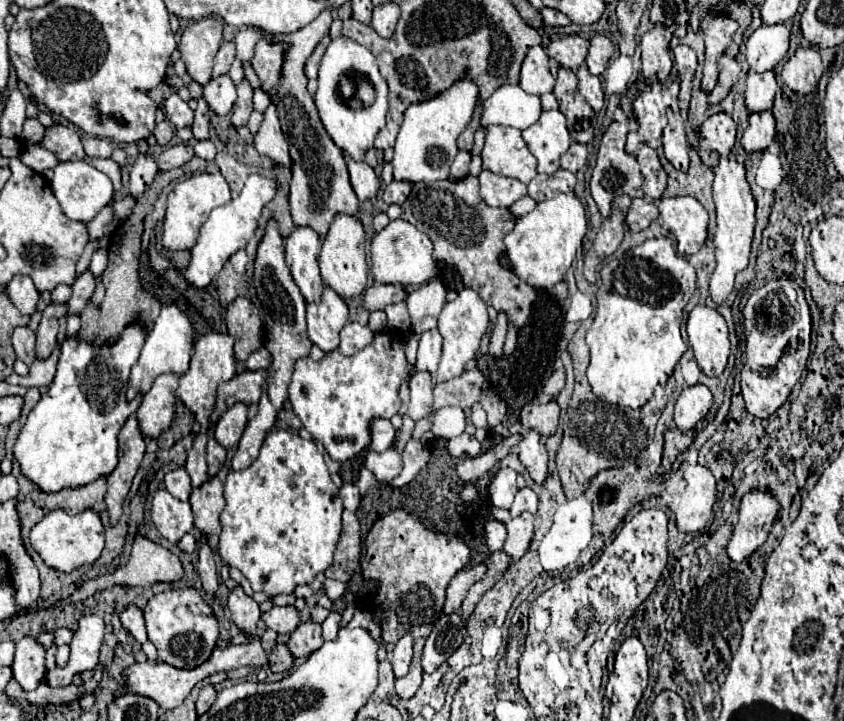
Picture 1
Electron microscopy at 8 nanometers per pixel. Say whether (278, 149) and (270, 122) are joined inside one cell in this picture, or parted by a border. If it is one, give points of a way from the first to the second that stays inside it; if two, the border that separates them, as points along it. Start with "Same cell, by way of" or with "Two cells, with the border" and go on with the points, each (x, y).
Same cell, by way of (269, 136)

